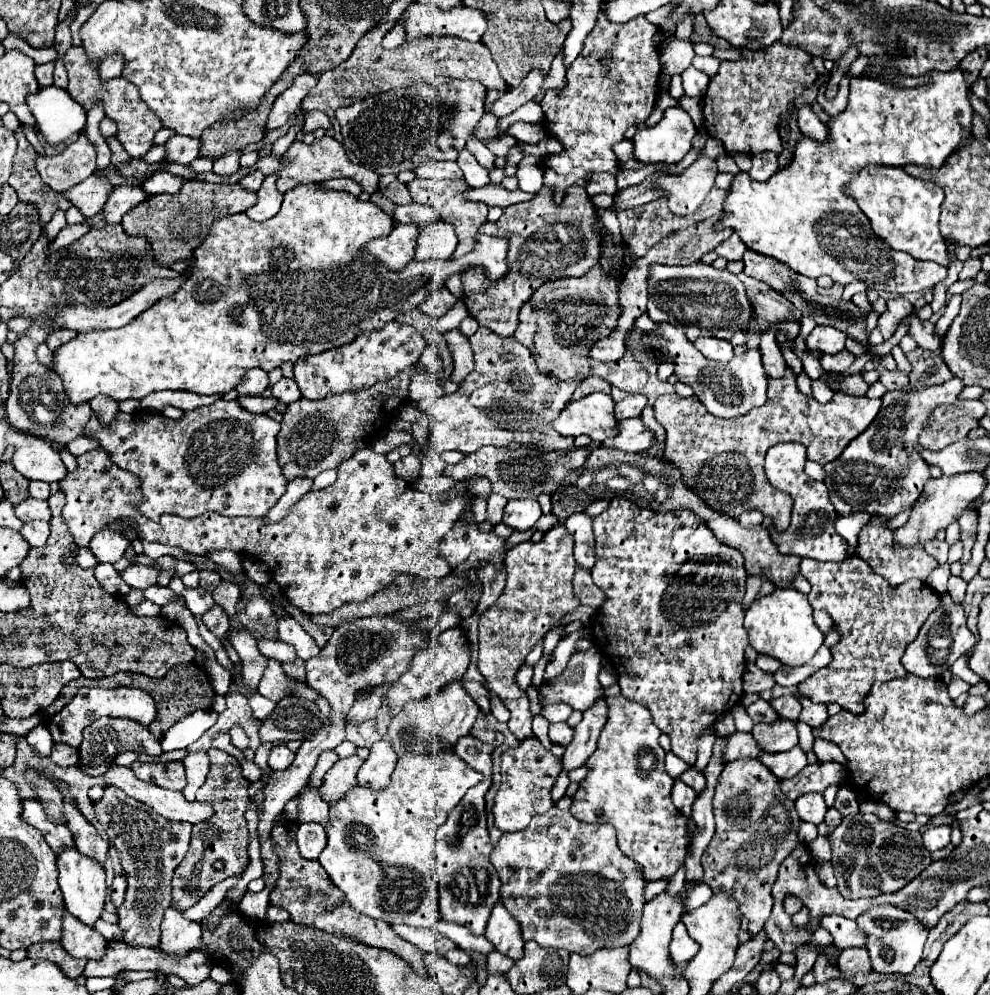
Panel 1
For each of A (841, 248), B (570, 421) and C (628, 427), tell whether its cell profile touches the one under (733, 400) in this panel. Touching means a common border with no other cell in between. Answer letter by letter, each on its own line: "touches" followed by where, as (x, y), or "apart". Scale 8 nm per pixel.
A: apart
B: apart
C: apart

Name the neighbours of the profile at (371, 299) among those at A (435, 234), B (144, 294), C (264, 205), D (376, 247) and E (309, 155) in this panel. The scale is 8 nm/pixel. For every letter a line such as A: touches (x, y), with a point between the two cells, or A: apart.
A: touches (433, 259)
B: touches (127, 322)
C: touches (269, 218)
D: touches (377, 259)
E: touches (300, 184)

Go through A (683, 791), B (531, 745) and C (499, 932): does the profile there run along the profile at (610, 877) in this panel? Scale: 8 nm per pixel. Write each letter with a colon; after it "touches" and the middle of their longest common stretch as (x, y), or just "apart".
A: apart
B: touches (529, 822)
C: touches (515, 920)

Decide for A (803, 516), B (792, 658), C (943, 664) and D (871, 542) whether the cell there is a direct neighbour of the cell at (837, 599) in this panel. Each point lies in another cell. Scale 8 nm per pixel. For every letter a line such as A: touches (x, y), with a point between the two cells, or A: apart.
A: touches (825, 561)
B: touches (809, 602)
C: touches (916, 637)
D: touches (884, 577)

